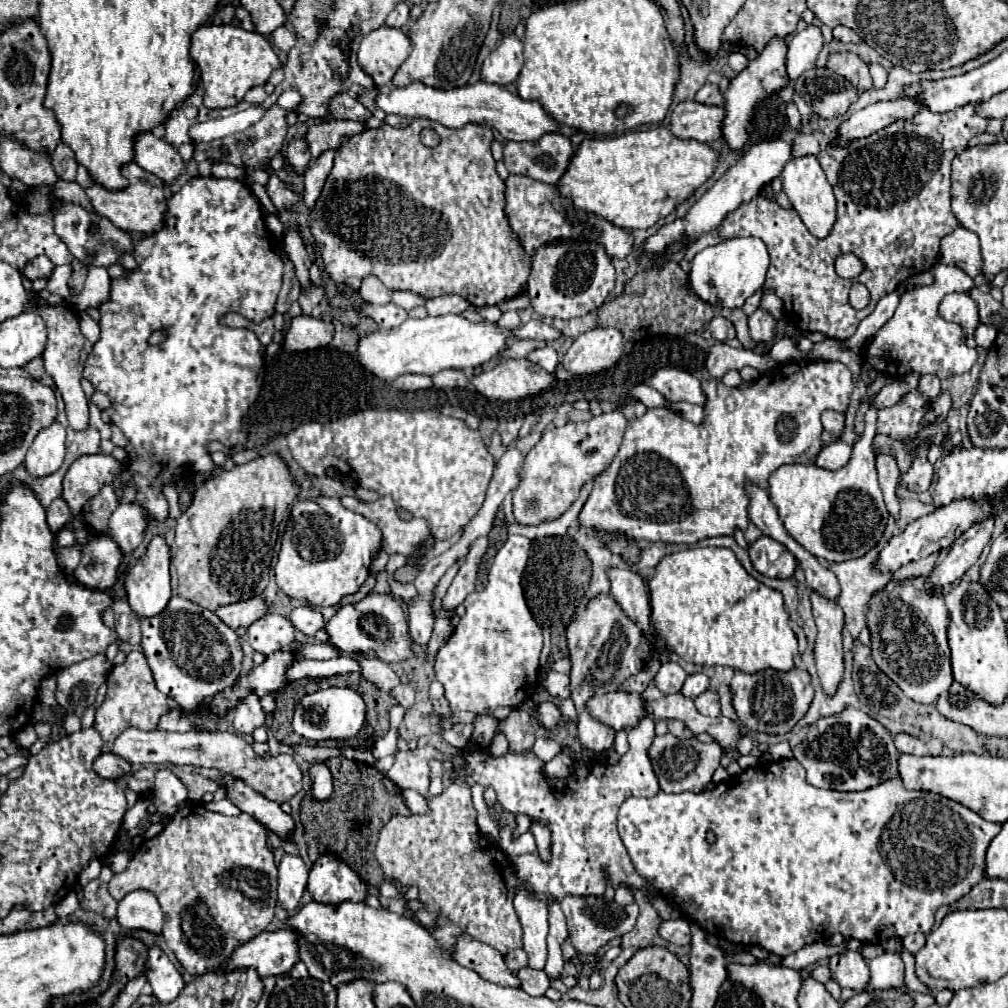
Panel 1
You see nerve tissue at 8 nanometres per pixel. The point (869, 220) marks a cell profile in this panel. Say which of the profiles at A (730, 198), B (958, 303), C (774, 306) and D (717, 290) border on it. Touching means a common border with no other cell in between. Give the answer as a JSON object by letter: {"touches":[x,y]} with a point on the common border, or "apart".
{"A":{"touches":[737,207]},"B":"apart","C":{"touches":[778,297]},"D":{"touches":[764,245]}}

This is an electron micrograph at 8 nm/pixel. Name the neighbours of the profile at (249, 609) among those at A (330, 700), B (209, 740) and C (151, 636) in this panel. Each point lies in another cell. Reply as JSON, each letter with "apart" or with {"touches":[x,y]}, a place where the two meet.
{"A":"apart","B":"apart","C":{"touches":[223,621]}}

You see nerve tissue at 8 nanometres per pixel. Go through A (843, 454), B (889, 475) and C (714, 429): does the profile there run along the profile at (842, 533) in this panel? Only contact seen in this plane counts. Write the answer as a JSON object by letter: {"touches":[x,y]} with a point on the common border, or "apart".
{"A":{"touches":[834,469]},"B":{"touches":[880,486]},"C":{"touches":[785,465]}}

